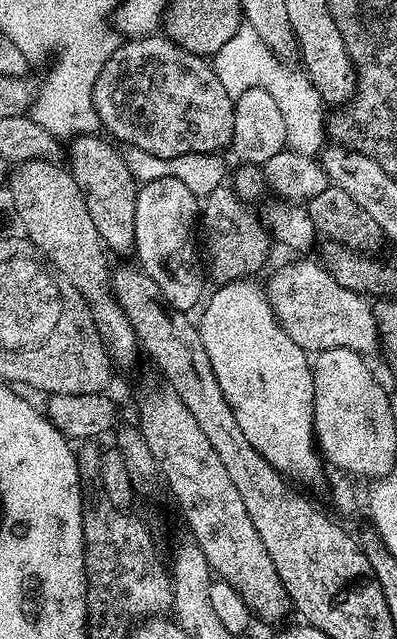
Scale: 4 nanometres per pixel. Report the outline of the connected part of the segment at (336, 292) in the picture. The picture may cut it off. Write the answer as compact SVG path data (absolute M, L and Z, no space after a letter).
M295 258L285 264L267 283L269 305L291 342L306 354L326 352L332 348L351 349L371 356L380 347L376 311L360 293L339 286L335 278L316 259Z

